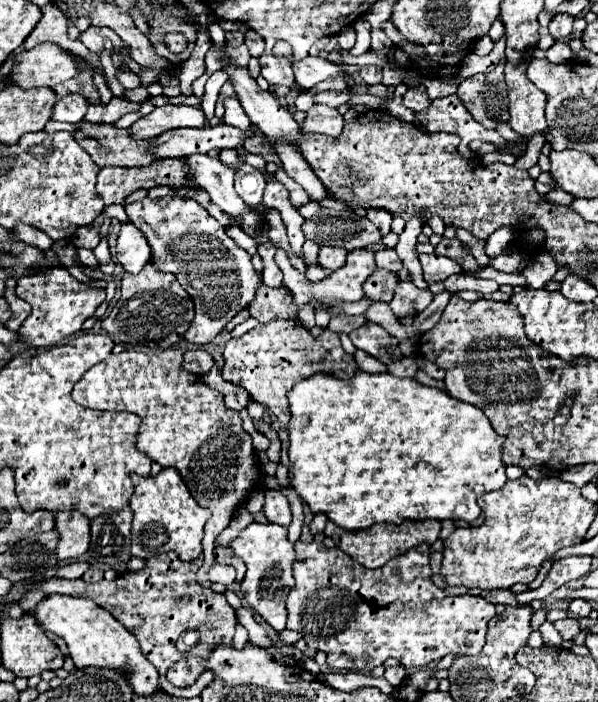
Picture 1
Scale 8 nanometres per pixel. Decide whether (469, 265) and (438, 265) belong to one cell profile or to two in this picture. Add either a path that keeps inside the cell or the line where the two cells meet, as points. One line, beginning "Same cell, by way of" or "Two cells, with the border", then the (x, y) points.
Two cells, with the border (436, 253), (440, 254), (441, 256), (446, 256), (447, 258), (452, 258), (453, 260), (456, 260), (460, 265), (462, 265), (464, 271)

